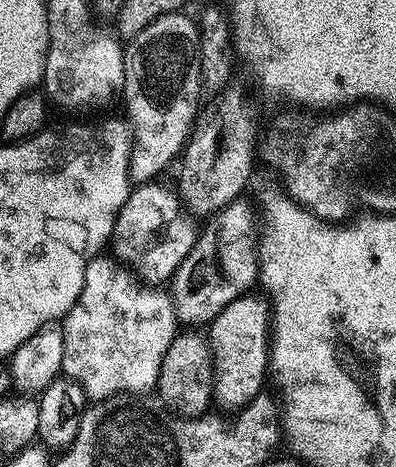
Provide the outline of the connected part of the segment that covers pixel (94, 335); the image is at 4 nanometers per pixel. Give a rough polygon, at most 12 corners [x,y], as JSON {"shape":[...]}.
{"shape":[[86,265],[62,372],[89,400],[148,393],[178,334],[167,290]]}

